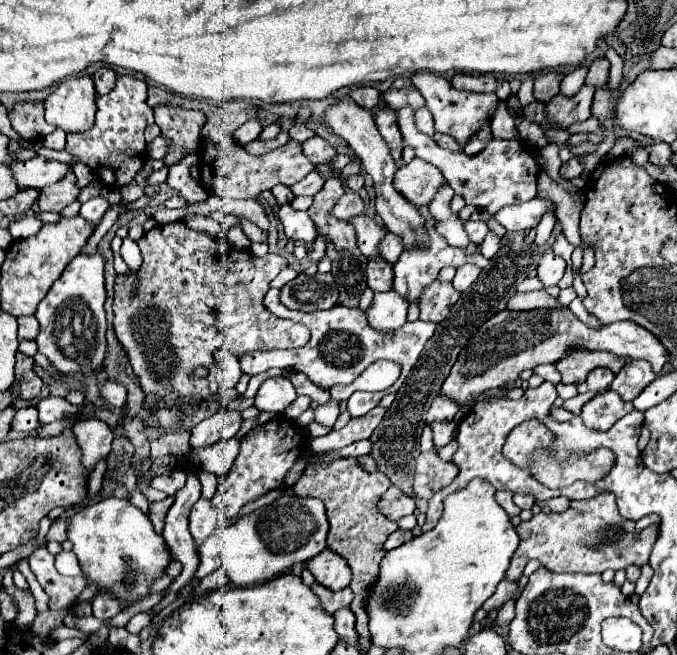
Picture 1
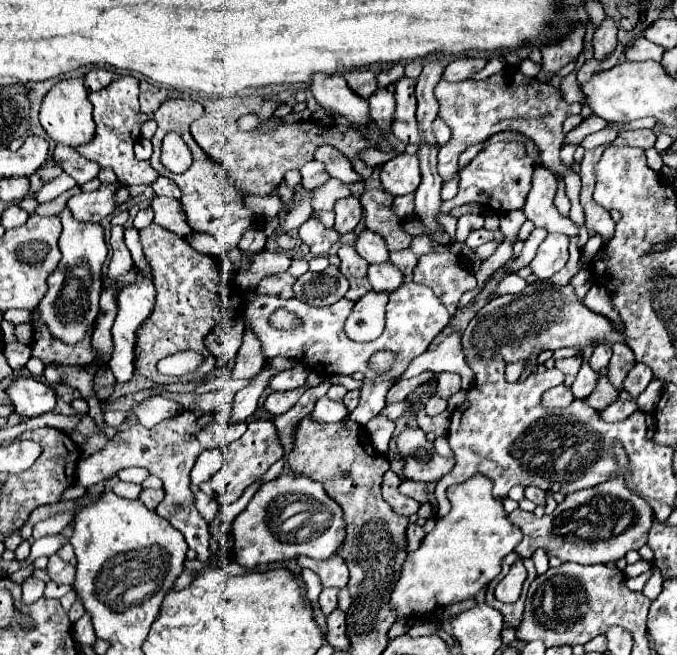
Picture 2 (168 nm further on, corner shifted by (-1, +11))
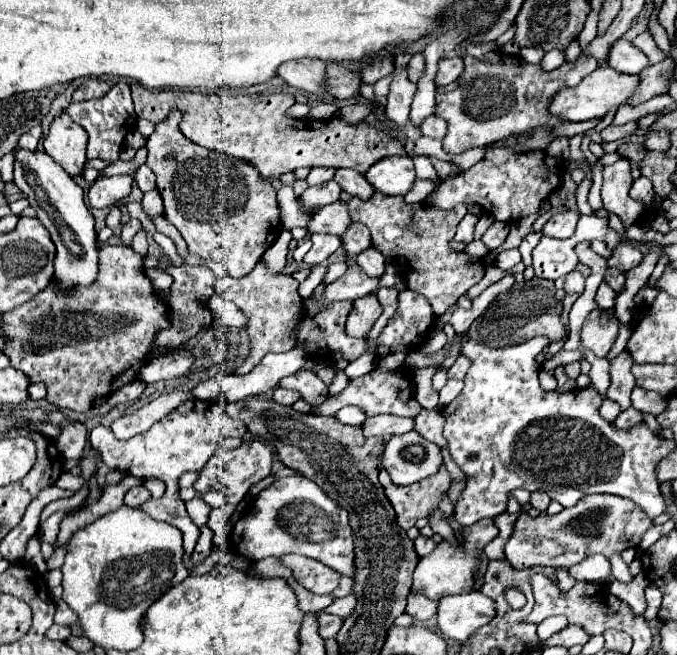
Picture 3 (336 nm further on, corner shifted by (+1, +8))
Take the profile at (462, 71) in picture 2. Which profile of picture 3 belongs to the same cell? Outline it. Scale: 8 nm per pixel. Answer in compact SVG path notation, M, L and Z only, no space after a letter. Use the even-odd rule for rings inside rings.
M446 57L438 61L438 71L436 71L436 85L450 85L458 79L462 73L462 57Z

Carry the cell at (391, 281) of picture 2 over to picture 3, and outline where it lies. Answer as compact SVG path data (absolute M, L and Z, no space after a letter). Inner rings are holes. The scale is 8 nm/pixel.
M376 247L364 249L360 255L356 255L354 261L356 261L368 275L382 277L382 273L384 273L384 255L380 255L380 251L376 251Z

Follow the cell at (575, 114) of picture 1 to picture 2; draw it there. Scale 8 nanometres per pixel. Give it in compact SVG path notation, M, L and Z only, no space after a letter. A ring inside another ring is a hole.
M618 44L618 48L616 48L616 52L612 54L612 56L608 56L606 60L602 60L602 62L598 62L598 60L588 60L588 62L584 62L584 66L578 70L578 86L582 86L582 84L586 84L592 76L596 76L596 74L600 74L600 72L604 72L604 70L610 70L612 66L616 66L618 64L618 58L620 58L620 52L622 52L622 44Z

